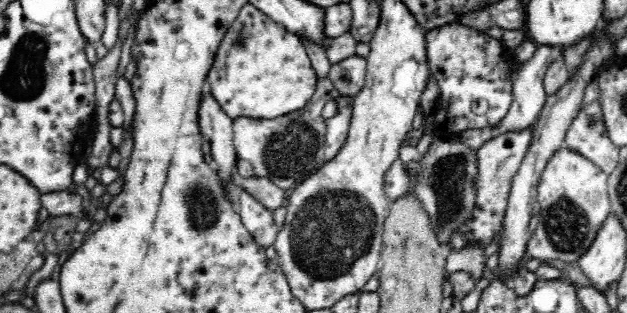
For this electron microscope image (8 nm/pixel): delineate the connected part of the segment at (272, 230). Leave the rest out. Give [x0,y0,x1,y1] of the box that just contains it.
[240,188,278,249]

